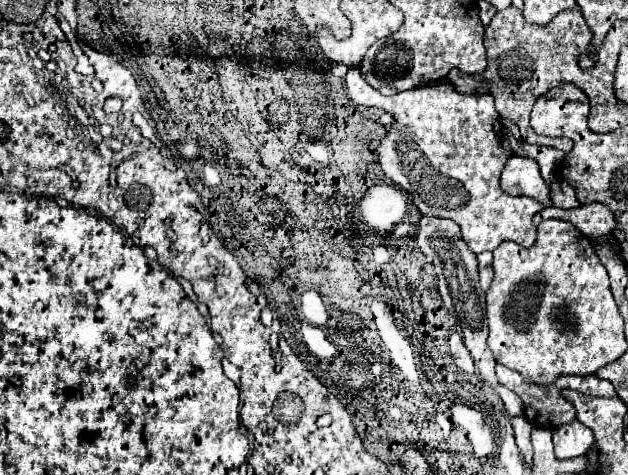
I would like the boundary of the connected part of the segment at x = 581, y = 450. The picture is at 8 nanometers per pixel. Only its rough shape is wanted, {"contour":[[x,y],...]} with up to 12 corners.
{"contour":[[580,422],[552,430],[558,458],[584,456],[594,432]]}

